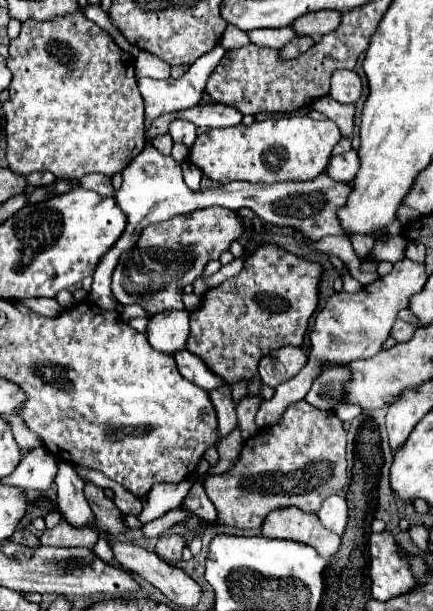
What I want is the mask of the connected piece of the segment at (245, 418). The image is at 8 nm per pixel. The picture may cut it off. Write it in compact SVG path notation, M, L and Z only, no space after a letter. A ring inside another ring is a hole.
M262 394L257 396L246 396L236 404L236 415L239 418L239 426L241 426L241 434L245 440L253 438L259 434L257 424L255 424L255 414L263 400Z

